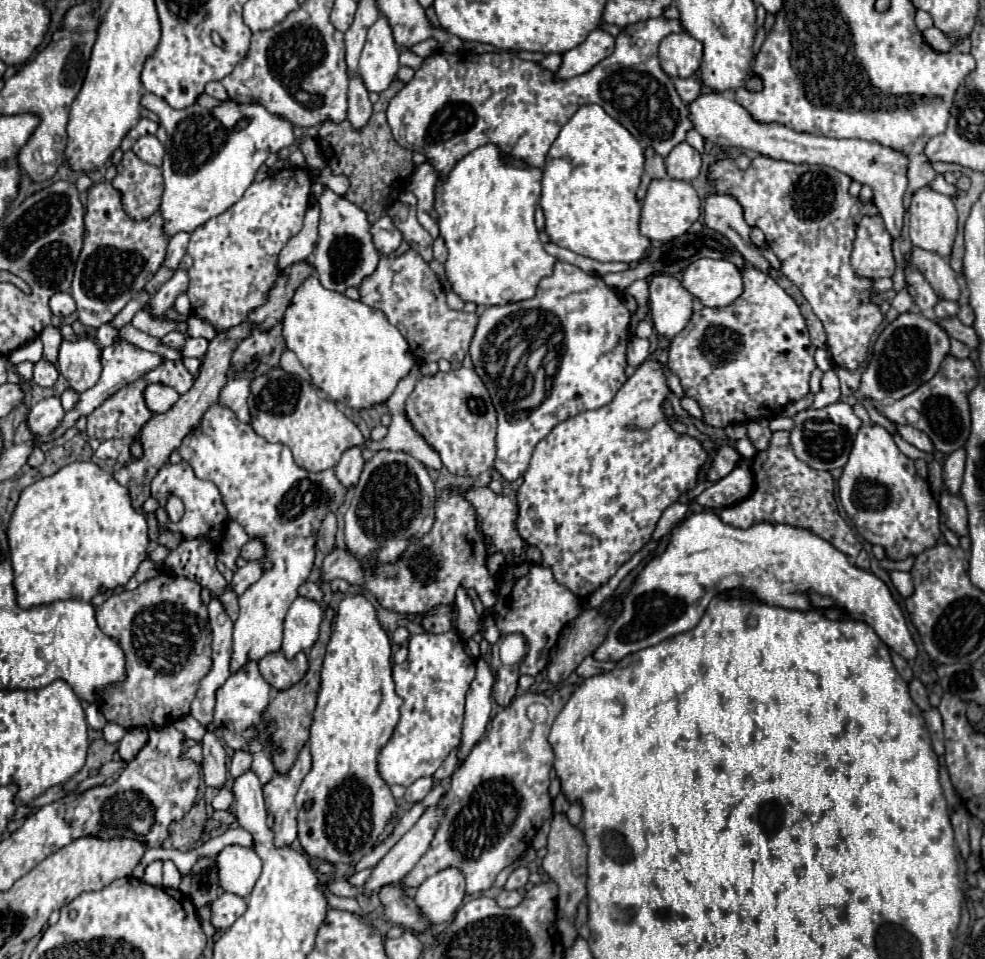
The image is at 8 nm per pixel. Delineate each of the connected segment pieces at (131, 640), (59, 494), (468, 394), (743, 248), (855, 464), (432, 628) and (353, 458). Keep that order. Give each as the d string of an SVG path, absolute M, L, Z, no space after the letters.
M165 568L157 578L145 580L133 592L113 594L103 606L97 608L97 622L105 634L119 640L127 656L127 680L121 686L105 690L99 698L99 708L107 722L119 724L125 730L139 726L171 724L179 716L189 714L199 680L209 672L209 646L211 630L207 622L207 606L201 602L201 586L189 578L171 576Z
M73 462L63 466L57 474L27 486L15 506L7 536L15 574L13 584L21 608L45 606L57 600L91 602L91 598L101 592L125 586L145 560L149 542L147 520L133 510L129 492L93 462Z
M459 366L451 372L423 376L407 398L407 418L427 444L439 452L443 466L451 474L477 476L493 466L497 412L485 384L473 368Z
M729 194L705 196L705 226L725 234L743 258L763 274L769 274L771 264L763 258L761 250L751 242L751 226L743 218L743 206Z
M861 426L861 430L855 436L853 450L849 454L849 462L843 468L843 474L839 478L839 498L841 504L851 518L851 522L857 526L859 534L871 542L885 548L887 556L891 560L903 560L907 556L917 556L927 548L933 548L939 538L939 510L931 496L929 484L919 478L913 460L909 460L905 454L899 452L899 448L893 442L893 436L881 428L881 426Z
M439 606L437 610L429 610L429 614L423 618L423 628L433 634L447 632L451 628L451 606Z
M351 448L341 456L341 460L335 468L335 476L343 484L343 488L349 490L357 484L357 480L361 476L361 470L363 470L363 464L365 462L361 458L361 448Z

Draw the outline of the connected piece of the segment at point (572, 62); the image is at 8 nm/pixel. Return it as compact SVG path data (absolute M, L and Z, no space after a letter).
M593 30L583 44L563 54L563 64L555 72L555 80L567 80L589 72L595 64L613 52L615 38L605 30Z

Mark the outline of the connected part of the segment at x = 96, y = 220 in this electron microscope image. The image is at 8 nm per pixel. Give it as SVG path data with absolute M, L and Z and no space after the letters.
M101 182L89 188L85 228L87 234L81 258L77 260L71 296L77 302L79 322L83 326L101 328L103 324L109 324L123 310L123 306L133 300L153 278L165 258L169 240L165 234L161 234L159 214L153 214L143 222L129 220L121 208L121 194L109 182Z

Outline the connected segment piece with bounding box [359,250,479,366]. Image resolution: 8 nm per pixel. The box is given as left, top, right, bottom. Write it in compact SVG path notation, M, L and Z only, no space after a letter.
M415 250L381 256L377 270L361 282L359 294L363 304L381 310L389 322L405 336L413 356L419 362L437 362L445 358L453 366L459 366L469 354L469 344L473 340L479 316L475 312L469 314L463 310L451 310L447 306L439 278Z

